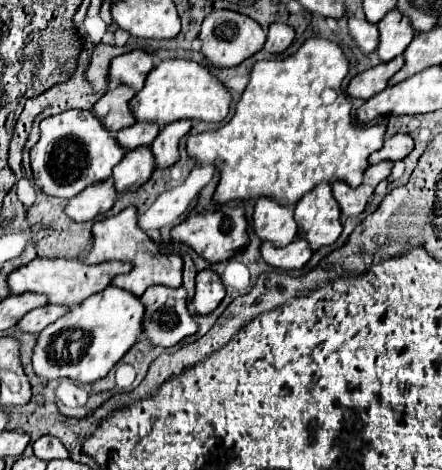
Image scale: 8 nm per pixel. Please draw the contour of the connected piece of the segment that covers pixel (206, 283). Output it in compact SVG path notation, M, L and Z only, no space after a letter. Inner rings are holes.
M204 269L196 275L196 295L192 299L192 307L196 313L206 315L206 313L214 311L220 305L220 301L224 299L224 295L226 295L226 291L224 291L224 285L222 285L218 273Z

